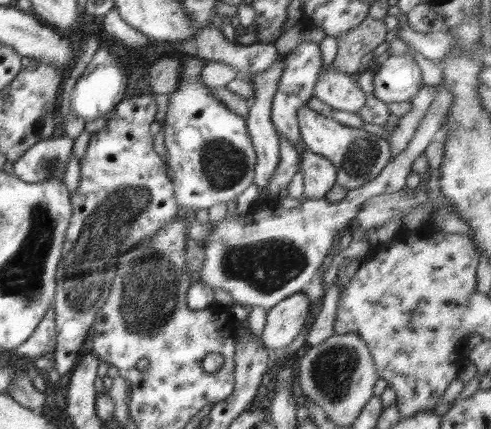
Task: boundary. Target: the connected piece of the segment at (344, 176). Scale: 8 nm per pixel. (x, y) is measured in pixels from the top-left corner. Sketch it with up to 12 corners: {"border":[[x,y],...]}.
{"border":[[304,104],[298,110],[306,149],[336,167],[354,190],[391,159],[389,142]]}

